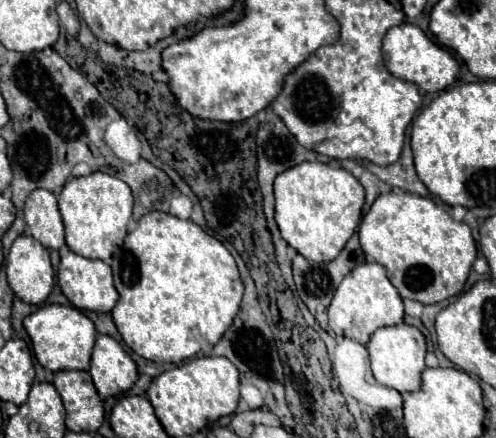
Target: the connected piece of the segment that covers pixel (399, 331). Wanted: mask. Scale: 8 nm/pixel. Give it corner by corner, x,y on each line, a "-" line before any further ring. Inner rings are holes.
406,323
382,327
372,335
372,339
366,347
368,347
368,353
370,353
370,361
372,361
372,373
374,373
378,383
396,389
398,393
416,391
416,389
422,387
420,375
426,369
426,365
424,365
426,339
416,327
406,325

